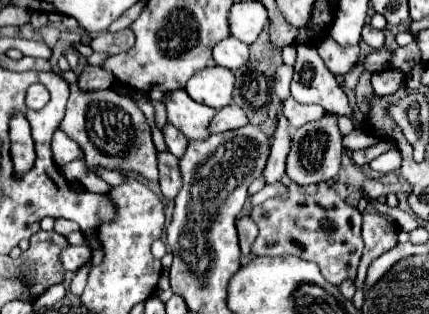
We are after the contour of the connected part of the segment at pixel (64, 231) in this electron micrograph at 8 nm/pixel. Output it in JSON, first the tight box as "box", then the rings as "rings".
{"box":[54,219,78,235],"rings":[[[56,219],[54,221],[54,231],[60,233],[60,235],[68,235],[72,231],[78,231],[78,225],[74,221],[68,221],[68,219]]]}

